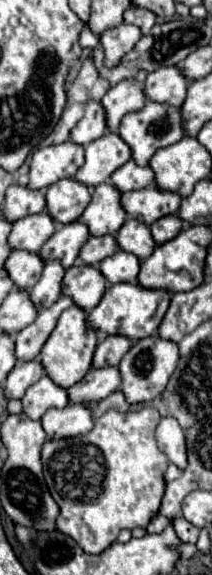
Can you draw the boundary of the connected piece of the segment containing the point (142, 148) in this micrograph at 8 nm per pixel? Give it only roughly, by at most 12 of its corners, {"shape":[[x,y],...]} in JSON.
{"shape":[[153,103],[123,117],[119,135],[133,161],[181,141],[181,107]]}

